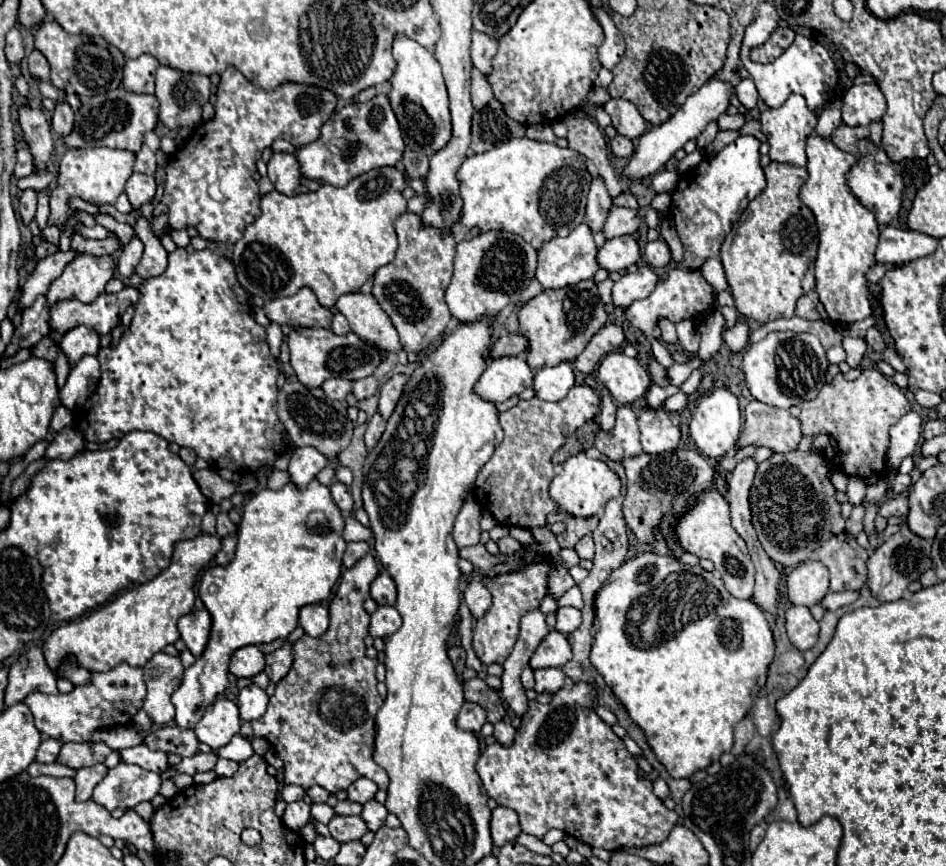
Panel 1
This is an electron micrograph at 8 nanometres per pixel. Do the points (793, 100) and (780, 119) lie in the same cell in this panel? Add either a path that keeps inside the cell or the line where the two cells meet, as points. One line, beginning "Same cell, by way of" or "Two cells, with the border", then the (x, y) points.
Same cell, by way of (790, 110)

